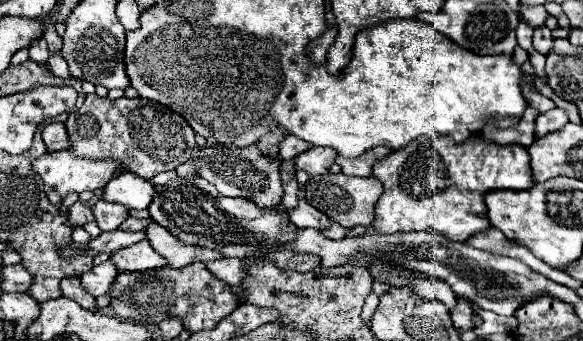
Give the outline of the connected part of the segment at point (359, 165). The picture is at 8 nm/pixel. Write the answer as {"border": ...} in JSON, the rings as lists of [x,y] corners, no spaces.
{"border":[[[376,146],[368,152],[364,152],[362,156],[358,158],[344,158],[344,156],[338,156],[336,158],[336,164],[342,168],[342,174],[348,174],[348,176],[372,176],[372,166],[382,160],[384,156],[388,156],[392,150],[386,148],[386,146]]]}

